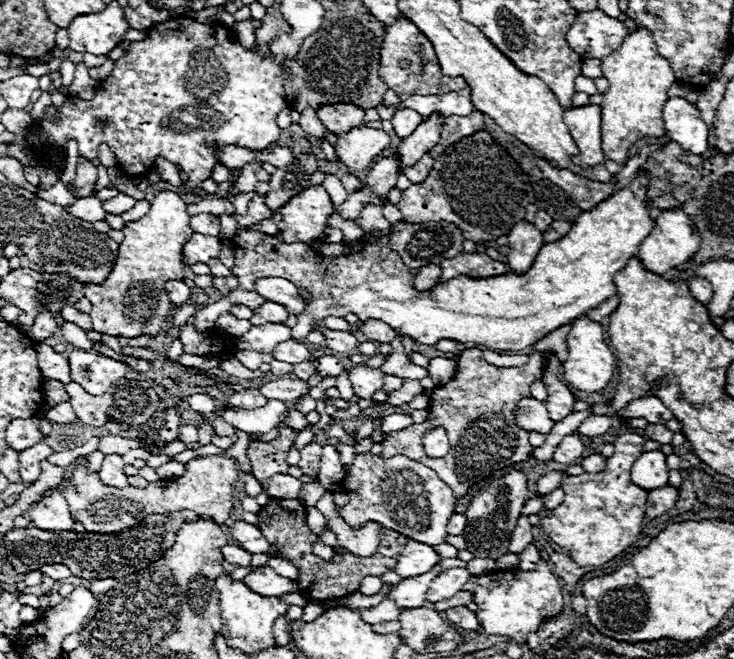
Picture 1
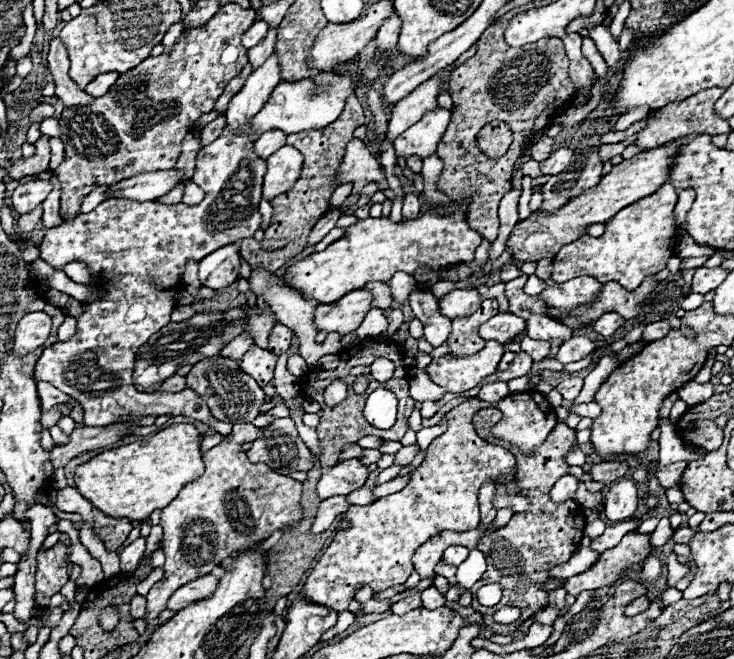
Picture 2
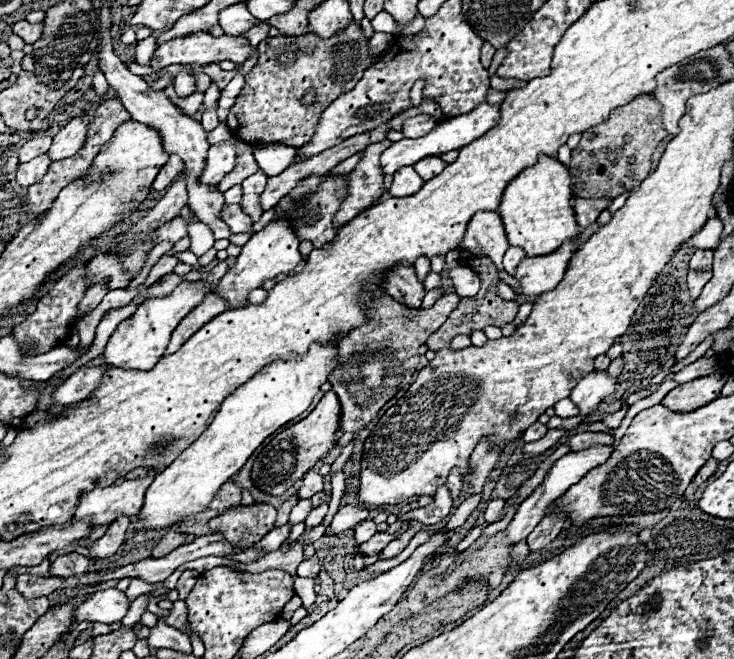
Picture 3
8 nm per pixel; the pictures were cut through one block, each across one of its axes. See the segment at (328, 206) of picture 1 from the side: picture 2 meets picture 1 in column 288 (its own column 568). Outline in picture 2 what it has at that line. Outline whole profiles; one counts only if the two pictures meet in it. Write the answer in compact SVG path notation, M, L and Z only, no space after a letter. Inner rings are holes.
M676 140L666 146L640 152L638 156L634 156L630 160L624 160L622 164L614 166L610 174L602 176L598 186L574 196L574 200L568 200L562 208L558 208L558 212L540 212L540 210L532 212L530 218L526 218L514 226L514 230L506 242L506 252L510 252L512 260L516 260L516 262L554 258L558 254L558 248L562 248L562 244L568 244L570 240L582 236L590 224L604 224L616 212L634 204L634 200L640 200L640 198L656 192L668 180L668 168L674 160L676 150L682 144L684 144L684 140Z

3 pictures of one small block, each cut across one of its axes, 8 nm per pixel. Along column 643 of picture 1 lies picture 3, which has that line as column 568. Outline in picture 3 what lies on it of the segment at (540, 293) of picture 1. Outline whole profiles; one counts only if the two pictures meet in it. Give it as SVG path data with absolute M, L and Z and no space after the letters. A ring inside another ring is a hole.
M540 156L538 164L522 170L502 194L498 214L504 222L510 246L520 246L526 256L546 256L556 252L566 240L576 238L580 232L570 200L572 192L568 168L554 158Z

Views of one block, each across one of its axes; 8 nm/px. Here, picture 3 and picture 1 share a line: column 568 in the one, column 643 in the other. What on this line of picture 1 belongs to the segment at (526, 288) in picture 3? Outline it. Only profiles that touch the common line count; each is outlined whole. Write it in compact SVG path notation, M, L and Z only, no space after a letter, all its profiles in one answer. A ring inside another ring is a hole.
M672 208L672 210L664 210L658 214L656 228L640 244L638 258L644 262L646 270L650 270L654 274L666 274L674 266L692 260L698 246L700 246L700 236L696 234L696 228L694 228L694 222L690 220L690 216L686 216L686 212L682 212L682 208Z

